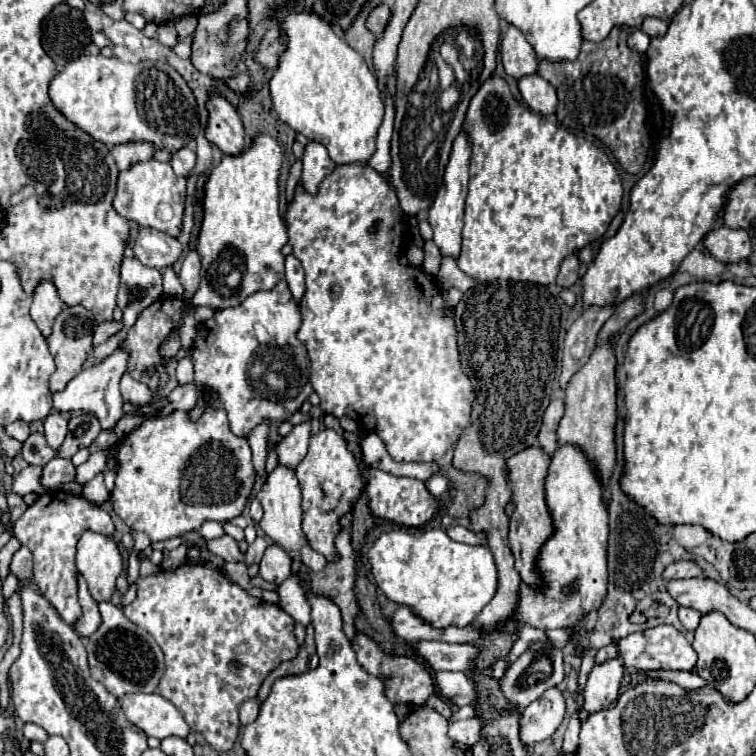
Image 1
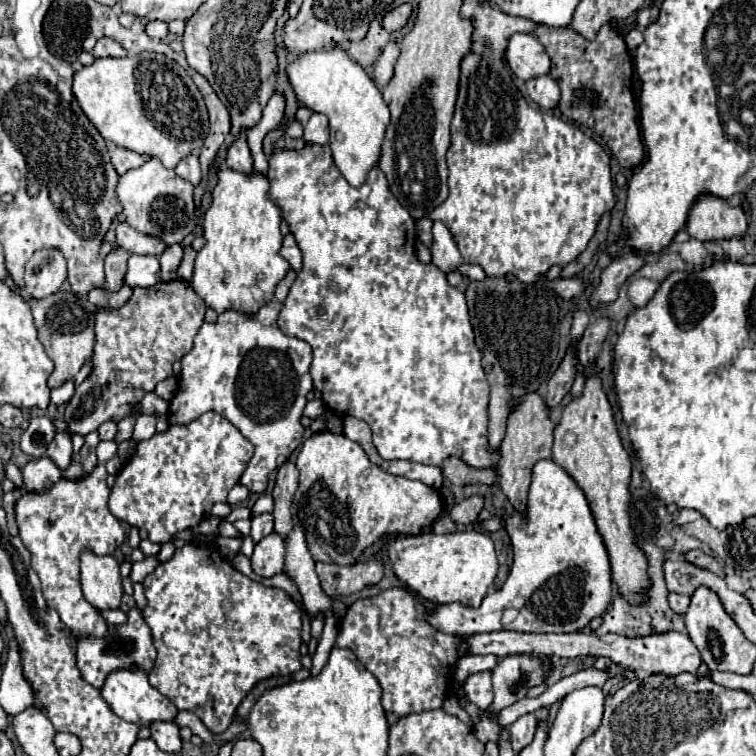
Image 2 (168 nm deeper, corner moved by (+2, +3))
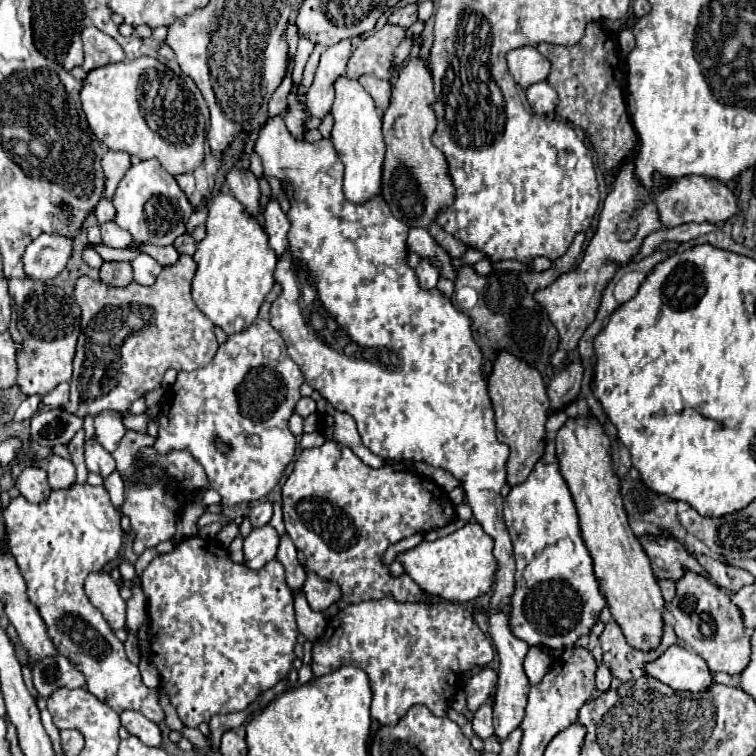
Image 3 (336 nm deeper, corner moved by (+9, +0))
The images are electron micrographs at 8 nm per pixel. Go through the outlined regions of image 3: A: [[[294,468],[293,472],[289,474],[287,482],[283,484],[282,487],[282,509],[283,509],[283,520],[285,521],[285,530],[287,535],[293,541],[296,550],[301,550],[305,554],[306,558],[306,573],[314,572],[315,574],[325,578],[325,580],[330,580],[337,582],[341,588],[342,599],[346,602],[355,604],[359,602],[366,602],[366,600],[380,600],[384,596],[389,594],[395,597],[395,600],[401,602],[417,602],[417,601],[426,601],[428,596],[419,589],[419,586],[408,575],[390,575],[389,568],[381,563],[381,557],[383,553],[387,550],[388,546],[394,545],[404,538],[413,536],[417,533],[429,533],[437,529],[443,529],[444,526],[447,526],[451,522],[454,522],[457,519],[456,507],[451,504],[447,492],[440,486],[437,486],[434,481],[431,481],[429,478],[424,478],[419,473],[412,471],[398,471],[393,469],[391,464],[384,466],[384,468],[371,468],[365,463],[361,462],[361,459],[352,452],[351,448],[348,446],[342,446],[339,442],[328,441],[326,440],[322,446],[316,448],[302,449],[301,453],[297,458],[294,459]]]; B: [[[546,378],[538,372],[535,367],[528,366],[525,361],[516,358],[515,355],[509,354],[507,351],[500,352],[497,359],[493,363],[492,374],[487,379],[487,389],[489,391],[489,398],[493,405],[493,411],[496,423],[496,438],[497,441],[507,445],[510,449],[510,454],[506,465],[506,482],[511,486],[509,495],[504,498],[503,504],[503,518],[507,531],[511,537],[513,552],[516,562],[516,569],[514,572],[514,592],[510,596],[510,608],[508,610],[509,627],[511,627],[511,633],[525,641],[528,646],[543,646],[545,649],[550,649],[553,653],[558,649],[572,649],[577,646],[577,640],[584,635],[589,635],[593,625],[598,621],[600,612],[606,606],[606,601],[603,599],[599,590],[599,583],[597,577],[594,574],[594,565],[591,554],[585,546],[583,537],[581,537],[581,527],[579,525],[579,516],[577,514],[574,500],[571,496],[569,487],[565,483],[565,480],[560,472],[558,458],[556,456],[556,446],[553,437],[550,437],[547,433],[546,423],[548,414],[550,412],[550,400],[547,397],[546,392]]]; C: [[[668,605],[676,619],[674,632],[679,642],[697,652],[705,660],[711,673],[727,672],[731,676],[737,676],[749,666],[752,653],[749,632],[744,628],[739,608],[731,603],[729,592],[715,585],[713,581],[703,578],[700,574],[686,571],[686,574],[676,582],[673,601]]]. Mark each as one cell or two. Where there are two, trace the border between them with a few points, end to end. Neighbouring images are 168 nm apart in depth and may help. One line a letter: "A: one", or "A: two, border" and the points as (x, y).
A: one
B: two, border (550, 437), (545, 442), (544, 452), (534, 464), (528, 476), (511, 488)
C: one

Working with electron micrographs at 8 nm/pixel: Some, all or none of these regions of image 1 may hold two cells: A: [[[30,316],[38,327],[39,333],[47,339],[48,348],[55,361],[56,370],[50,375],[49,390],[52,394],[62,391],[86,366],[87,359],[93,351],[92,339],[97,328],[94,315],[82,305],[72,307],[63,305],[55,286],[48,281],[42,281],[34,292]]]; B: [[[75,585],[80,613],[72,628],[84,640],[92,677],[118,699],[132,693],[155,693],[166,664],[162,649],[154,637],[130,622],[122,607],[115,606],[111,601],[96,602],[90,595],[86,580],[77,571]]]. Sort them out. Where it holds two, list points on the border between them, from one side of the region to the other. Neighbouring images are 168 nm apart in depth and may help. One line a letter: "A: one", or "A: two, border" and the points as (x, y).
A: two, border (63, 305), (53, 320), (48, 338)
B: two, border (98, 602), (97, 607), (101, 622), (84, 640)

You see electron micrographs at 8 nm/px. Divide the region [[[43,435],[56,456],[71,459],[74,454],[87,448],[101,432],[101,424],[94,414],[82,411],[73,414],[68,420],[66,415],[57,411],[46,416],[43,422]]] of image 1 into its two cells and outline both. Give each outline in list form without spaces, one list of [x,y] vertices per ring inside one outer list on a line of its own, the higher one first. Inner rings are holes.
[[[57,411],[46,416],[43,422],[43,435],[49,446],[55,451],[62,445],[67,435],[69,420],[66,415],[62,415]]]
[[[82,411],[73,414],[69,419],[67,435],[62,445],[55,450],[56,456],[71,459],[74,454],[87,448],[101,432],[101,424],[94,414]]]

